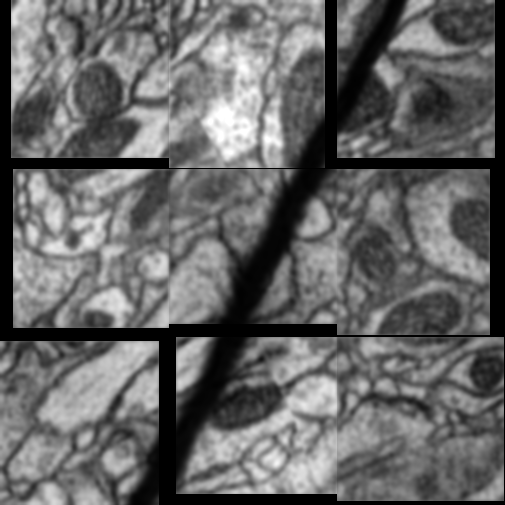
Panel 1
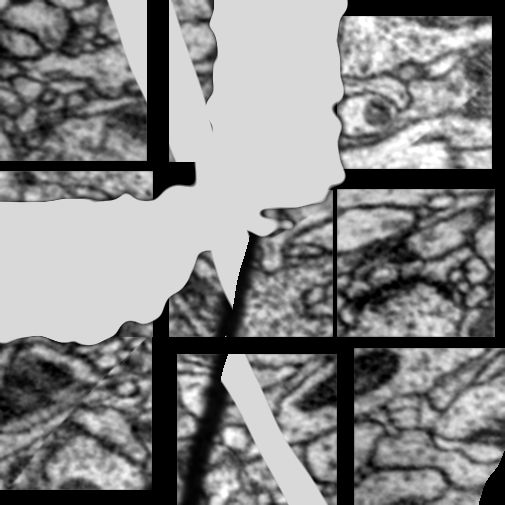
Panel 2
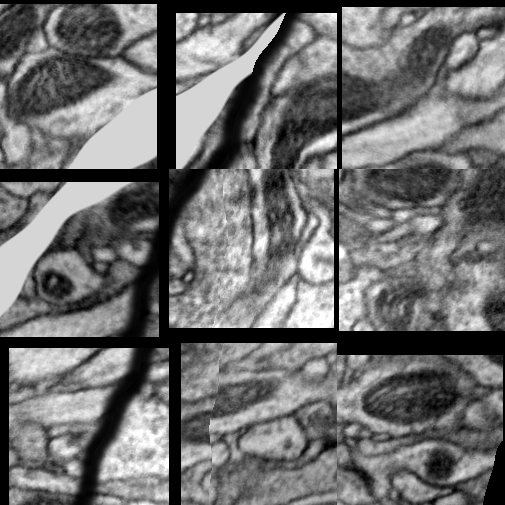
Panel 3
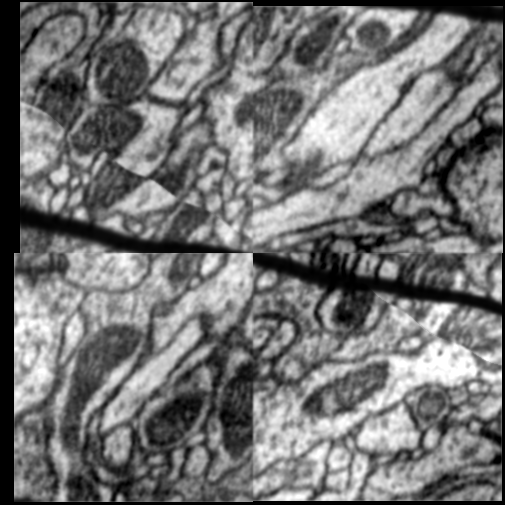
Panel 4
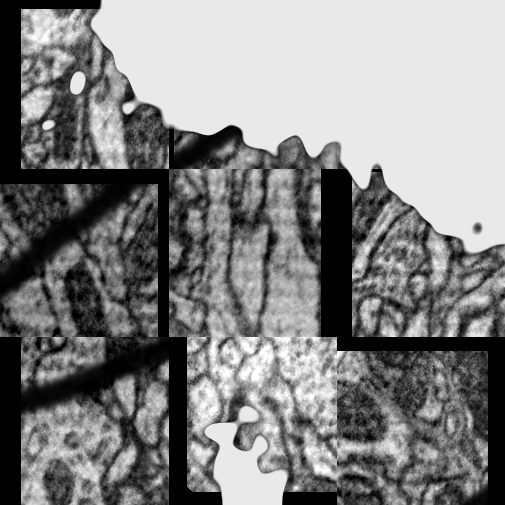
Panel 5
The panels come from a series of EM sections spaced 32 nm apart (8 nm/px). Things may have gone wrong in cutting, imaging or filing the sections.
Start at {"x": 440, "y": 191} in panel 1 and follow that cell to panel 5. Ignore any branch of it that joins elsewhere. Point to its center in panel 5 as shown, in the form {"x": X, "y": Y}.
{"x": 350, "y": 419}

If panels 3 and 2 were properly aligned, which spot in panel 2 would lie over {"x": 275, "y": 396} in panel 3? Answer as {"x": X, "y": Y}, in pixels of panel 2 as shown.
{"x": 303, "y": 417}

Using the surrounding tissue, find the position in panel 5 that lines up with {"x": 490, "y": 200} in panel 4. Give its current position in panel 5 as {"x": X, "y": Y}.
{"x": 334, "y": 406}

